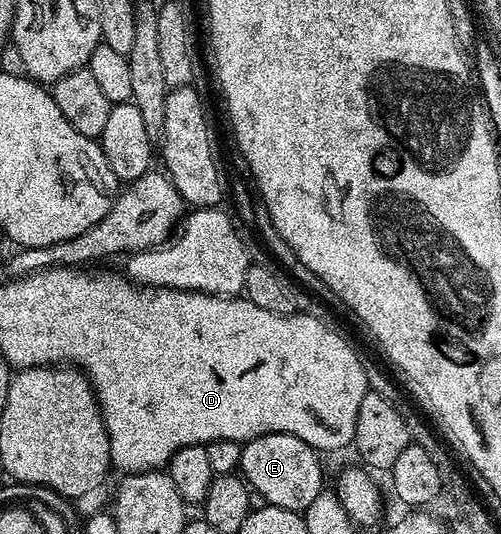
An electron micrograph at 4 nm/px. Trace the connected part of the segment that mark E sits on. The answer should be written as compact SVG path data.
M270 433L269 435L261 435L243 445L238 472L243 480L251 486L252 490L265 495L268 505L276 505L294 513L303 513L309 507L309 503L313 503L313 499L317 499L317 495L324 492L325 489L325 485L323 485L323 465L319 462L319 457L320 454L314 447L301 439L297 439L297 435Z

